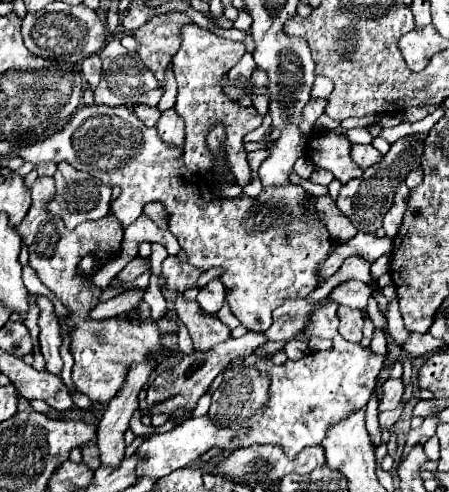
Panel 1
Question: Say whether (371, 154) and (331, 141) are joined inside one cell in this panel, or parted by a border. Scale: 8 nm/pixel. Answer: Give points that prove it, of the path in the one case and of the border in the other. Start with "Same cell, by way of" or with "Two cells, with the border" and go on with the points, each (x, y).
Two cells, with the border (352, 144), (350, 149), (351, 158), (353, 159), (353, 162), (357, 164), (357, 166), (360, 166), (362, 169), (364, 169)

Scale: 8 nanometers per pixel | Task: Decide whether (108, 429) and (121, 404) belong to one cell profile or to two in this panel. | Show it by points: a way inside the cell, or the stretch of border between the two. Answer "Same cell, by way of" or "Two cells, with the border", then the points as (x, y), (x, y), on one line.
Same cell, by way of (113, 416)

